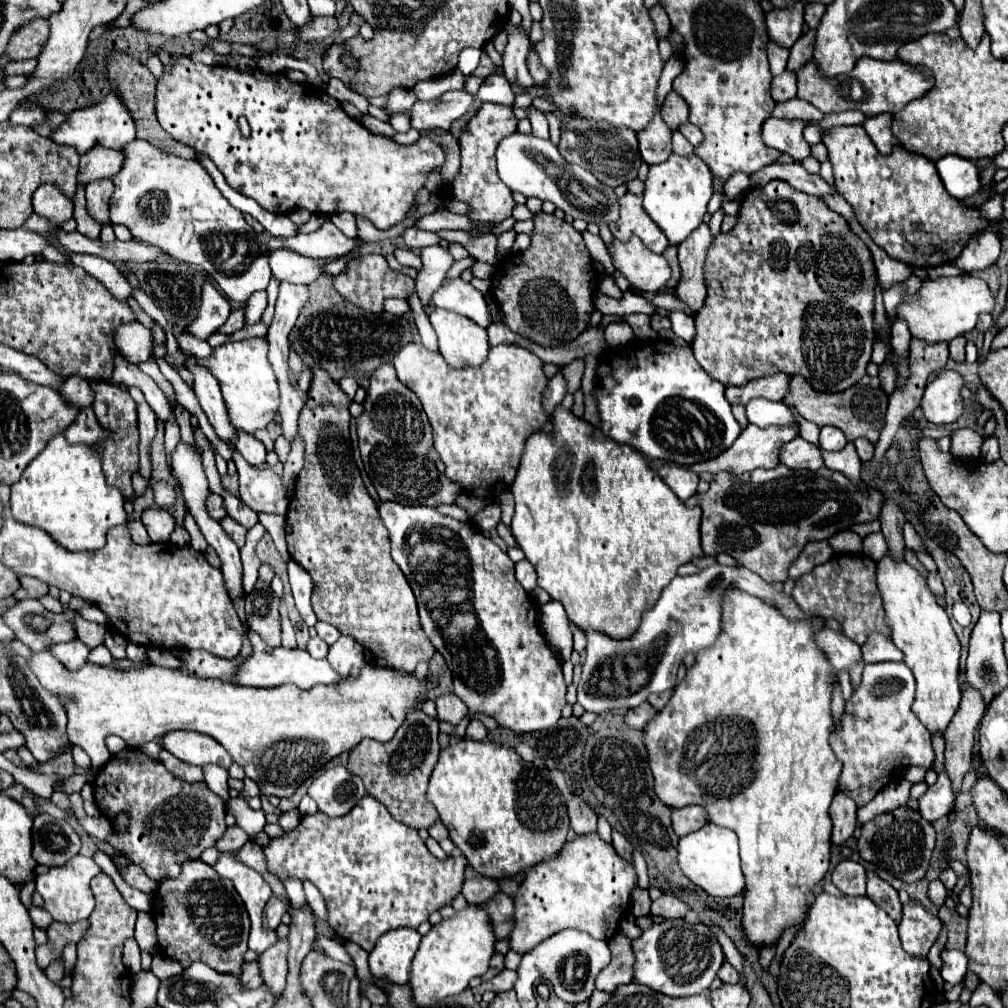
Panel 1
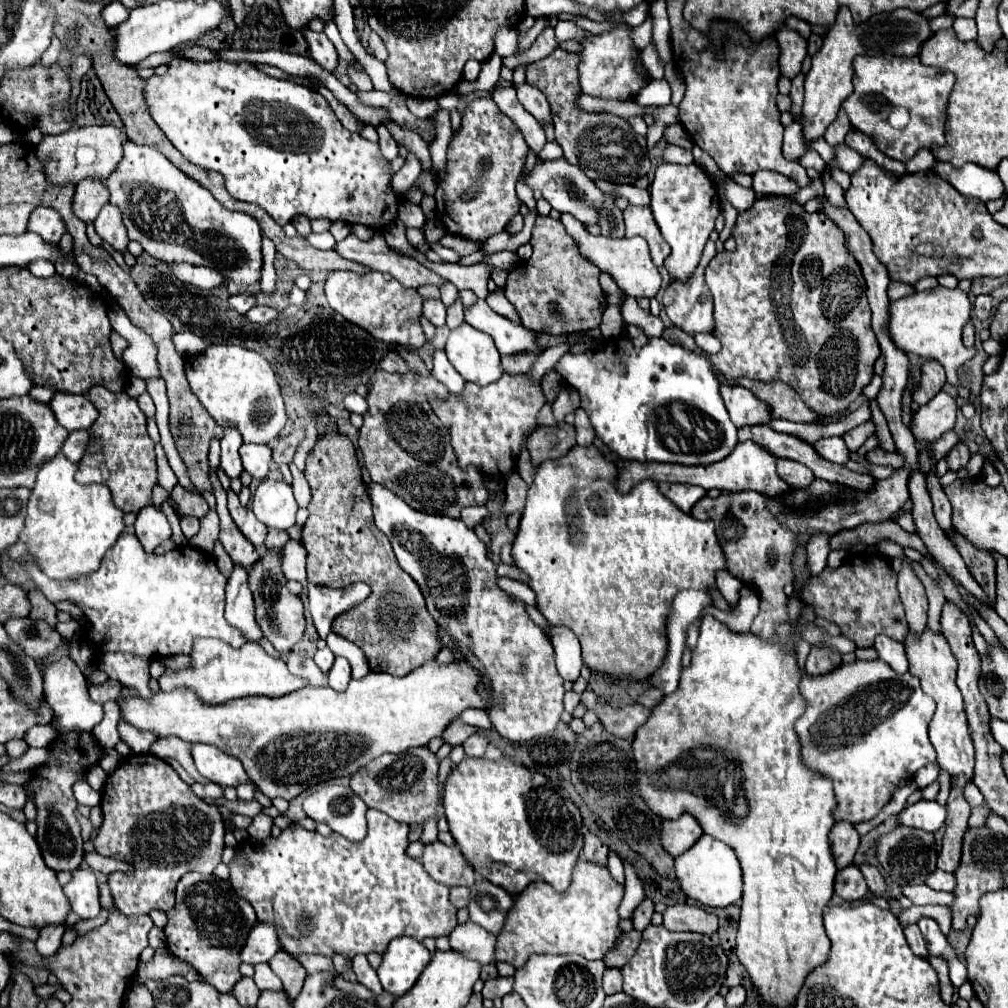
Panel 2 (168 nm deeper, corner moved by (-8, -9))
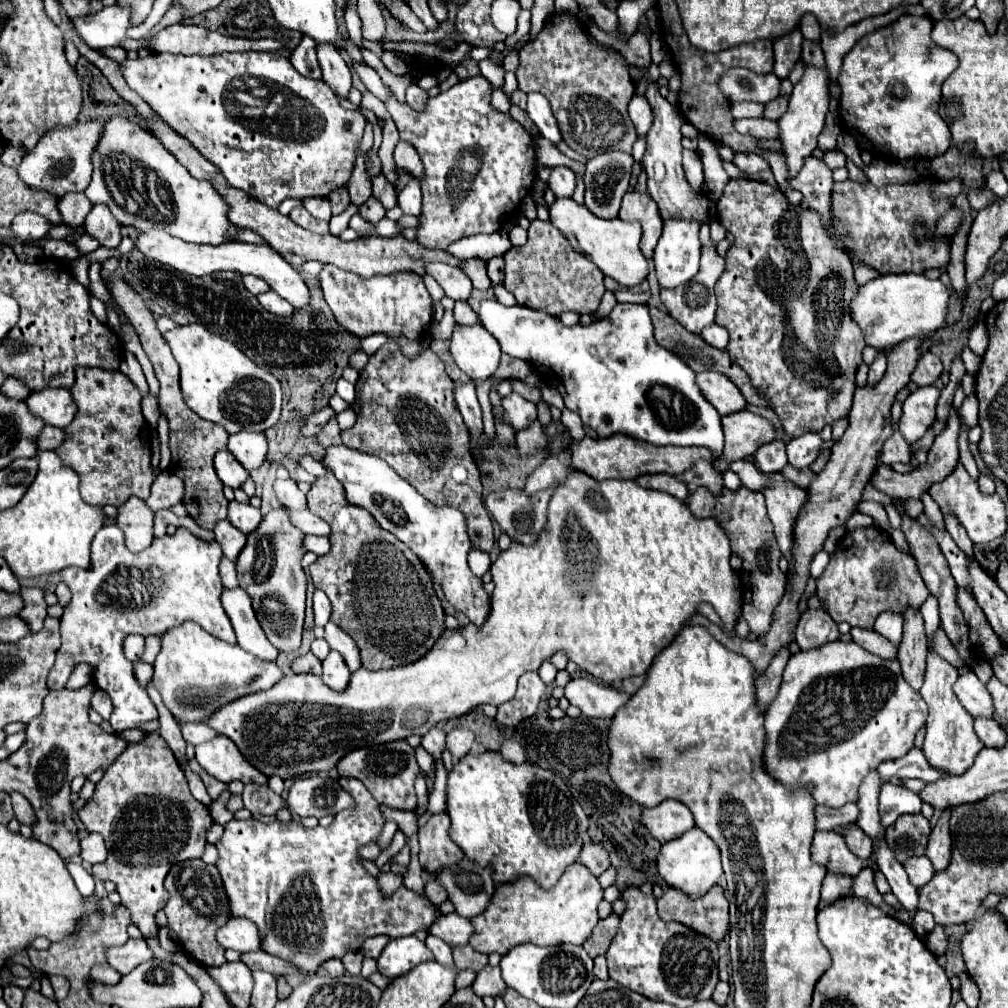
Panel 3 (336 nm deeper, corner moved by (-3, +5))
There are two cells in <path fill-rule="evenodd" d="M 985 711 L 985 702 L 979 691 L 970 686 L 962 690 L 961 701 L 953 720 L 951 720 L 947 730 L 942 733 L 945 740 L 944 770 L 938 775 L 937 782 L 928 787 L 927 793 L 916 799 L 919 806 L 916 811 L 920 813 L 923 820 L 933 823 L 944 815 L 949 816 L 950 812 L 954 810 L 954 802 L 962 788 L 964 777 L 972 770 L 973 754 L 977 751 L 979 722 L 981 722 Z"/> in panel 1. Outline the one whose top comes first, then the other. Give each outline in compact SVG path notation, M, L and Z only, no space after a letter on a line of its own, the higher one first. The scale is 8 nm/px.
M967 686L965 690L962 690L961 701L953 720L951 720L947 730L942 733L945 740L944 770L951 781L950 785L953 788L955 798L962 788L964 777L972 770L973 754L977 751L979 722L981 722L985 711L985 702L983 697L980 696L979 691Z
M943 770L938 775L937 782L928 787L927 793L916 799L919 806L916 811L920 813L923 820L933 823L944 815L949 816L950 812L954 810L956 798L950 783L949 777Z

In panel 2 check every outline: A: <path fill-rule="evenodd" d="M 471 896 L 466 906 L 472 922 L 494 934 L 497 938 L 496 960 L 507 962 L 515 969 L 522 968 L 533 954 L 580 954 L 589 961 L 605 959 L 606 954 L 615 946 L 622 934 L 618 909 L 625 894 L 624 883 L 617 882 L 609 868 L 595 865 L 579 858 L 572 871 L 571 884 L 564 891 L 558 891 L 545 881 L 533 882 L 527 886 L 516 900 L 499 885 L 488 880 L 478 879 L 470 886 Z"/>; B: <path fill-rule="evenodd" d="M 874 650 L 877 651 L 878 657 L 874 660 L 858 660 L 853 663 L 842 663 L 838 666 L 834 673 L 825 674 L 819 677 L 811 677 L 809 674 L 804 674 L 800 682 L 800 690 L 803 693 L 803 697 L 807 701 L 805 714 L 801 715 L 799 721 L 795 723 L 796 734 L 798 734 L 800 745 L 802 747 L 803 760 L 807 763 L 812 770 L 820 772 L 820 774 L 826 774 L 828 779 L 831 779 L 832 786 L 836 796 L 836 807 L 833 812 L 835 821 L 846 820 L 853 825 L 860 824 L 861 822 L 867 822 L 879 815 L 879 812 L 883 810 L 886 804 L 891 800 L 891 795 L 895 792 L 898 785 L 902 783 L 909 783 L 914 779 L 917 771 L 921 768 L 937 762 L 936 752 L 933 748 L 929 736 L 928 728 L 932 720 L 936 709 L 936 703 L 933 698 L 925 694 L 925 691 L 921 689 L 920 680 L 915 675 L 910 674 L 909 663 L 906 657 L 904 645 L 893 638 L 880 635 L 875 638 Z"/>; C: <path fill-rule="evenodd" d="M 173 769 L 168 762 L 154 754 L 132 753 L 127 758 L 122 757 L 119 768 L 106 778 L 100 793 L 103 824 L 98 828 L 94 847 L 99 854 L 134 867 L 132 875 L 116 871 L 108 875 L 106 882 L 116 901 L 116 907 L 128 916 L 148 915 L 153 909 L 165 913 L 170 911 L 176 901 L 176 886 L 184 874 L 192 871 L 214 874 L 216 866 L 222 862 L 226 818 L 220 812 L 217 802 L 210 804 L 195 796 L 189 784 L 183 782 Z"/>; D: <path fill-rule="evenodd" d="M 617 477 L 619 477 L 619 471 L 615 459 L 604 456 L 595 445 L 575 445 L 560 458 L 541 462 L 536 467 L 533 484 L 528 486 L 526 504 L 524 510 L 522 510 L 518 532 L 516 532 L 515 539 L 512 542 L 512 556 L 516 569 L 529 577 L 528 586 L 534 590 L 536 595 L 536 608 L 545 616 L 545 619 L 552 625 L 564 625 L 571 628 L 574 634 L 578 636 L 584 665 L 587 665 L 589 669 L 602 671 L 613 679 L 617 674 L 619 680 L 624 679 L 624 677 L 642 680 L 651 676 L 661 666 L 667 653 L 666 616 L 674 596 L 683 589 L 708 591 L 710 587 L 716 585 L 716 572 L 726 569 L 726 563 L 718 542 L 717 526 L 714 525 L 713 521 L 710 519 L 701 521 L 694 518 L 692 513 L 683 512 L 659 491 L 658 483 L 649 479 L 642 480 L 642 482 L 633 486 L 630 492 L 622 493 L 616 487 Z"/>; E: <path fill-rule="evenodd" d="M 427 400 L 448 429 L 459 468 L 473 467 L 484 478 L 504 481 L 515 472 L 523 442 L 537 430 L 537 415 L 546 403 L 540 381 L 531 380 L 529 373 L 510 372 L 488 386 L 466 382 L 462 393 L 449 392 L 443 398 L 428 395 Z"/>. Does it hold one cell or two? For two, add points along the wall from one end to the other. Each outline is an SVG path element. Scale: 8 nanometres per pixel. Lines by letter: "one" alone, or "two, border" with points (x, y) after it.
A: two, border (514, 900), (506, 918), (497, 936)
B: two, border (877, 658), (884, 661), (897, 672), (907, 671)
C: one
D: one
E: one

